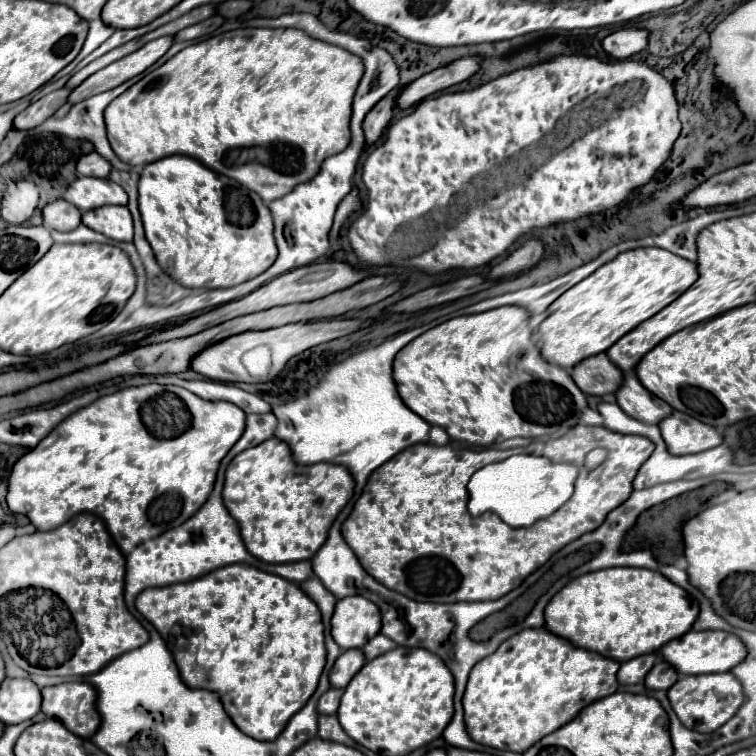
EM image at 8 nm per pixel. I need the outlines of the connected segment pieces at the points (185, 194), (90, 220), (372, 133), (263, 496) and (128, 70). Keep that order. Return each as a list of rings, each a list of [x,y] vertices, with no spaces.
[[[170,155],[146,165],[138,195],[140,215],[146,221],[146,237],[156,261],[184,287],[232,287],[260,275],[276,259],[272,215],[262,199],[192,157]]]
[[[106,205],[106,207],[86,211],[82,213],[82,223],[114,241],[132,241],[134,237],[132,215],[128,207]]]
[[[400,91],[390,93],[386,99],[382,99],[382,101],[378,103],[378,107],[374,107],[374,111],[370,111],[370,113],[366,115],[366,119],[364,119],[364,123],[362,123],[364,135],[366,135],[366,147],[374,145],[374,143],[380,139],[384,127],[386,127],[388,121],[392,119],[392,113],[394,113],[394,97],[396,97],[398,93],[400,93]]]
[[[272,437],[256,447],[238,453],[232,459],[232,463],[226,469],[226,483],[222,495],[226,509],[240,523],[240,533],[246,543],[246,549],[256,559],[266,563],[290,563],[290,561],[312,559],[316,551],[324,545],[332,521],[354,495],[354,479],[350,471],[342,465],[294,463],[290,447],[284,441]]]
[[[168,35],[168,37],[162,37],[162,39],[154,39],[150,43],[146,43],[142,49],[138,49],[136,53],[104,67],[102,71],[94,73],[92,77],[88,77],[82,85],[78,85],[72,95],[70,95],[70,103],[78,103],[78,101],[84,101],[88,97],[94,97],[102,91],[108,91],[108,89],[114,89],[118,85],[122,85],[124,81],[144,73],[150,65],[154,65],[170,47],[174,45],[174,37]]]

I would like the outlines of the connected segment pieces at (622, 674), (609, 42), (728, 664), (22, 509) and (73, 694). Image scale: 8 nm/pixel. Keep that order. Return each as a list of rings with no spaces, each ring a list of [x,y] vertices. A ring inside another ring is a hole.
[[[656,653],[640,655],[640,657],[634,657],[630,661],[624,661],[620,665],[620,671],[618,671],[618,681],[622,685],[642,683],[644,677],[648,675],[648,671],[654,667],[654,663],[656,663]]]
[[[620,29],[602,41],[602,47],[612,59],[630,59],[632,55],[646,49],[646,31],[642,29]]]
[[[688,631],[680,639],[666,643],[666,647],[662,647],[660,653],[662,653],[664,661],[674,665],[676,671],[684,673],[684,675],[732,671],[748,655],[746,645],[734,633],[726,633],[726,631]]]
[[[150,383],[142,387],[128,387],[72,413],[58,425],[58,429],[42,439],[38,447],[18,459],[8,479],[6,501],[12,513],[26,515],[38,531],[52,531],[84,511],[94,513],[106,523],[120,551],[128,555],[142,537],[152,537],[164,529],[178,527],[206,503],[214,489],[220,461],[240,439],[244,425],[246,413],[228,401],[206,401],[192,391],[174,385]],[[164,395],[168,397],[168,419],[162,421],[162,433],[158,433],[162,439],[156,439],[142,423],[140,407],[148,399]]]
[[[60,683],[42,689],[42,711],[58,719],[68,731],[90,739],[100,727],[96,689],[90,683]]]

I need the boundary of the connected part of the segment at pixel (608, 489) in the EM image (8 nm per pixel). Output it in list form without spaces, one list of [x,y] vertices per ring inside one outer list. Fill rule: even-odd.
[[[576,425],[566,435],[550,441],[534,441],[528,447],[516,449],[484,449],[484,451],[462,451],[458,457],[458,449],[450,445],[432,445],[432,443],[418,443],[408,447],[406,451],[398,453],[394,459],[378,467],[360,499],[356,501],[350,517],[342,523],[342,535],[348,547],[356,553],[360,565],[382,585],[392,591],[398,591],[414,601],[436,601],[436,603],[458,603],[458,601],[488,601],[498,599],[512,589],[516,589],[528,575],[532,575],[538,567],[542,567],[556,551],[566,547],[568,543],[576,541],[584,533],[598,529],[606,515],[622,505],[634,491],[632,481],[640,469],[640,465],[652,455],[654,443],[642,435],[624,435],[614,433],[606,427],[588,427]],[[602,447],[608,451],[604,463],[596,469],[586,469],[584,459],[586,455]],[[514,453],[534,453],[550,457],[558,463],[572,463],[580,469],[580,477],[576,479],[574,495],[550,517],[530,525],[530,527],[510,527],[498,519],[494,513],[484,513],[480,517],[472,517],[468,511],[468,481],[470,477],[482,469],[482,465],[502,461]]]

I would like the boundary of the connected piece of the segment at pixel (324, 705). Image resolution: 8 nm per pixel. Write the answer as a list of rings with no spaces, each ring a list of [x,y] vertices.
[[[330,687],[318,701],[318,713],[324,713],[324,715],[334,715],[340,707],[340,699],[342,699],[342,693],[344,689],[340,687]]]

